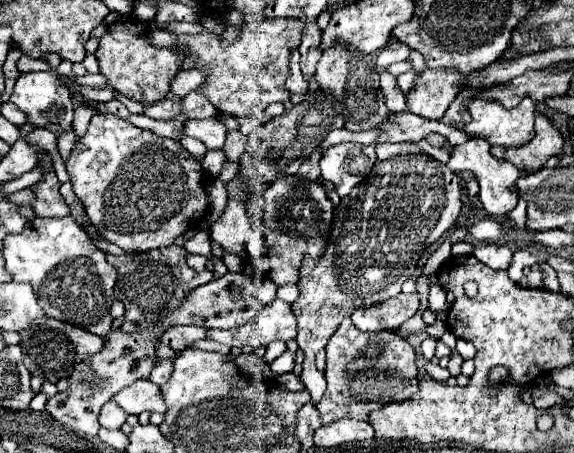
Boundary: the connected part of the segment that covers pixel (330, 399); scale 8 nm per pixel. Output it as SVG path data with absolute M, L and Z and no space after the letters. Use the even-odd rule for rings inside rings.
M350 317L344 319L344 323L340 323L338 331L330 337L330 341L326 345L326 363L328 363L326 365L328 389L318 403L324 425L328 425L336 419L362 419L362 421L366 421L368 413L374 409L380 409L384 403L408 399L406 395L392 397L388 393L382 393L380 397L376 397L374 391L412 391L412 395L414 395L418 389L418 367L414 365L414 349L408 345L408 341L390 333L390 331L362 333L354 327ZM370 343L386 345L386 357L382 355L376 361L358 359L362 349ZM390 387L416 387L416 389L390 389Z

